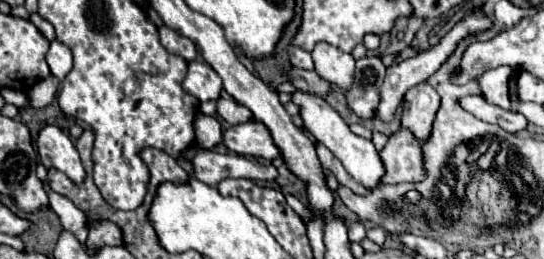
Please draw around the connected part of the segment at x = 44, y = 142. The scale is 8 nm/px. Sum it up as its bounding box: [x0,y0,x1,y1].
[37,125,85,185]

